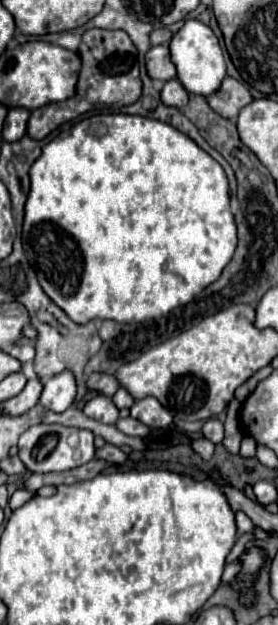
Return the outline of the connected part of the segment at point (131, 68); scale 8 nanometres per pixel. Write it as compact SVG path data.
M93 28L87 30L81 36L81 44L77 48L77 54L81 58L81 72L75 86L75 96L65 102L47 104L43 108L37 108L29 114L27 122L27 136L33 140L43 140L47 134L51 134L55 128L59 128L63 122L69 122L89 108L93 104L107 104L107 106L129 106L141 96L141 78L139 78L139 64L137 64L137 50L133 42L129 40L127 32L123 30L101 30Z

